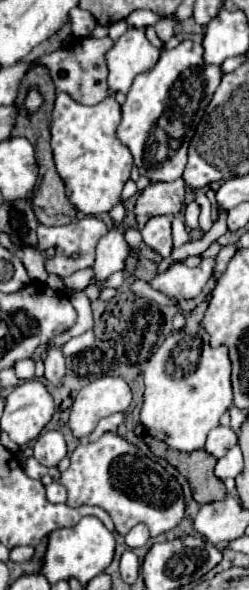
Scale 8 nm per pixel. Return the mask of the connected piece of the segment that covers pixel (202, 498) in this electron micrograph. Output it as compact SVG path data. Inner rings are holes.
M141 423L137 425L135 431L137 431L137 435L141 435L147 441L149 449L157 457L167 459L173 467L177 467L187 477L197 503L211 503L211 501L225 497L225 483L219 477L215 477L215 473L213 473L217 459L213 455L209 455L205 449L191 451L191 453L171 449L165 441L159 441L159 439L147 435L147 431Z

